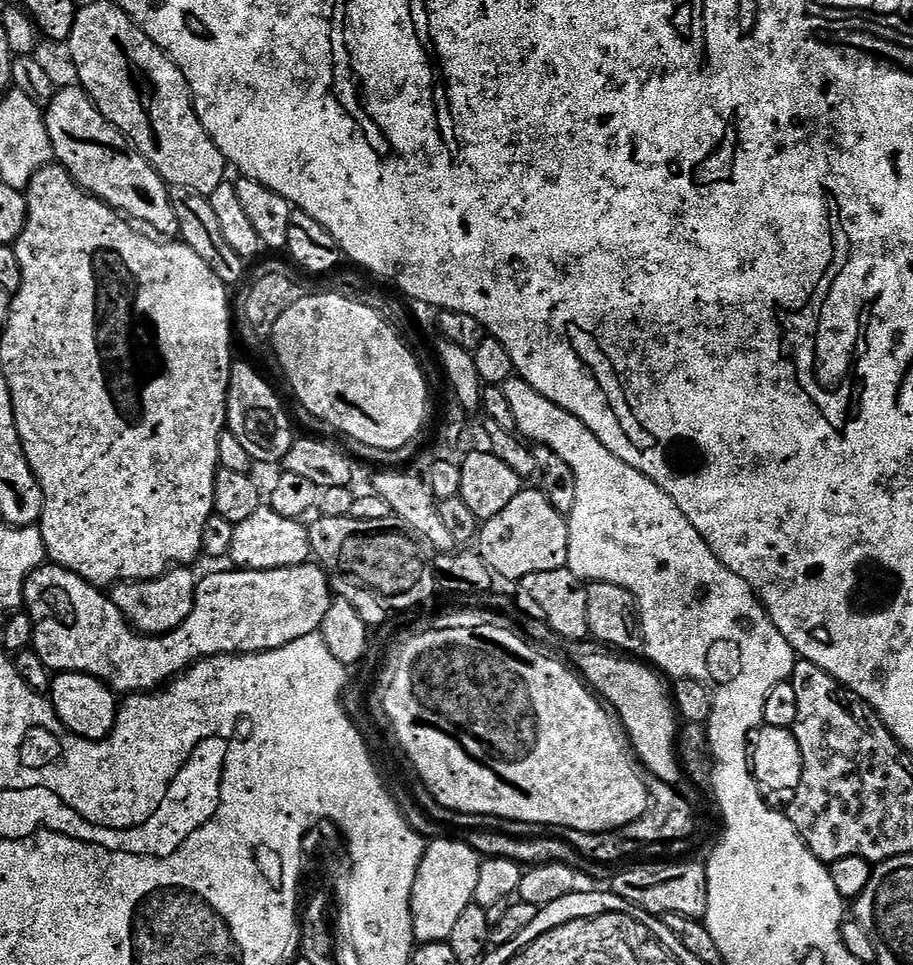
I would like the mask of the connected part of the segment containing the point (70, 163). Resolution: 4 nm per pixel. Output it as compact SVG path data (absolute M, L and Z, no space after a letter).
M73 86L61 92L59 89L47 101L43 115L55 159L88 195L98 197L133 221L141 220L136 221L141 225L149 224L153 233L161 232L156 233L161 237L172 238L179 233L180 223L169 185L165 184L148 159L136 149L136 145L100 113L83 88Z

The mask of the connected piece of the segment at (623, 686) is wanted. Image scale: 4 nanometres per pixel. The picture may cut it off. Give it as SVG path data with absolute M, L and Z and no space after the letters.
M593 650L590 655L579 657L579 675L607 701L618 720L620 715L619 723L630 741L630 748L640 757L641 763L662 782L668 783L674 789L679 789L680 783L685 783L686 777L684 769L680 767L680 758L676 750L678 713L666 688L664 692L664 684L659 680L661 677L647 663L644 665L632 660L636 658L625 658L620 654L600 651L604 650Z

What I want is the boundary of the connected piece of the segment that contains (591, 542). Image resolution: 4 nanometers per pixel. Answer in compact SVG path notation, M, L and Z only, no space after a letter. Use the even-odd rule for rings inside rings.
M513 378L507 380L502 387L506 394L506 402L510 402L510 410L514 410L514 418L516 419L519 435L524 438L529 436L529 438L533 440L533 442L531 442L533 445L544 445L548 447L551 455L555 457L555 459L561 459L570 466L570 470L573 471L574 478L577 480L578 494L576 506L572 510L571 515L567 517L567 568L575 574L579 580L591 582L593 584L613 584L614 586L622 586L622 590L630 590L630 594L636 599L636 606L640 610L640 631L642 633L643 651L648 651L649 658L647 657L647 659L651 661L661 673L669 672L672 678L697 680L698 682L707 684L708 691L713 694L719 694L723 688L748 688L749 710L756 712L756 714L763 713L764 707L766 706L766 698L770 694L770 690L774 690L774 686L785 683L785 681L791 677L798 657L796 651L790 646L790 642L786 642L786 638L774 626L774 622L769 618L768 611L764 609L764 605L756 599L756 594L753 592L751 586L749 586L741 576L731 572L730 569L713 554L710 550L710 546L702 538L702 534L698 534L698 530L694 530L694 526L686 518L686 514L682 514L682 510L674 502L674 498L670 498L670 494L666 494L655 484L655 482L650 478L646 478L638 470L626 466L626 462L622 462L622 458L610 454L610 450L606 450L606 446L602 446L602 442L577 418L577 416L571 416L565 408L559 408L557 404L550 402L542 394L538 394L538 390L534 390L534 386L530 386L525 380Z

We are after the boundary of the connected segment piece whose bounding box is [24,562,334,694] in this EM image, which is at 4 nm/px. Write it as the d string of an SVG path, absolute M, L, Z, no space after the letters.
M51 562L45 563L28 576L28 581L24 587L24 602L26 605L26 613L33 620L33 638L31 647L35 649L37 655L40 656L46 668L53 673L57 672L81 672L87 676L96 676L117 694L147 694L163 689L169 682L181 677L193 664L207 660L209 656L239 656L249 652L269 652L275 648L286 646L290 642L294 642L303 636L310 636L319 633L320 624L326 618L326 612L330 610L334 599L334 593L330 583L330 576L327 571L319 563L309 562L307 564L299 564L293 568L279 568L278 570L231 570L232 572L212 572L209 576L201 575L196 586L196 608L190 614L190 618L186 618L186 622L182 622L182 626L178 626L173 632L168 632L164 636L145 636L136 631L129 624L127 618L118 610L118 606L114 606L111 595L105 594L95 584L88 584L78 574L74 574L70 570L60 567L59 564Z

